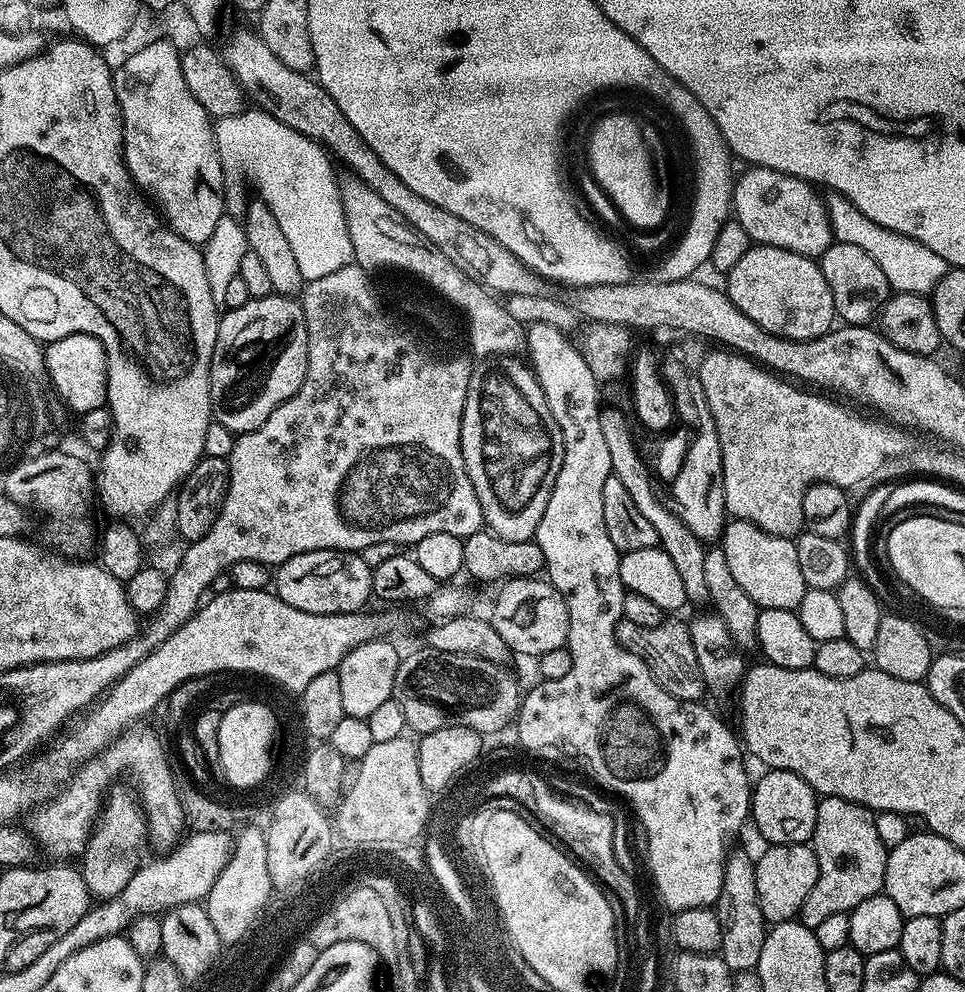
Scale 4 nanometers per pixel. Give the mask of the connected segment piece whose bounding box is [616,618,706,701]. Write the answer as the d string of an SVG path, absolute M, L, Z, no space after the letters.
M665 618L656 626L637 626L635 622L620 619L616 624L616 641L630 654L642 658L654 674L654 678L674 698L679 700L701 699L706 689L702 682L702 674L698 670L698 657L694 654L694 642L690 642L690 630L685 621L680 618Z

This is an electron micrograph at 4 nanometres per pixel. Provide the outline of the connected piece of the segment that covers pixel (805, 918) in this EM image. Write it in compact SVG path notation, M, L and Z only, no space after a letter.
M837 796L823 797L816 806L816 825L810 847L818 858L818 882L814 882L814 890L810 890L806 902L802 902L798 917L800 923L805 924L807 928L814 930L825 918L830 918L830 914L853 912L859 904L866 902L866 898L877 895L883 889L889 849L885 848L882 838L878 838L873 813L861 804Z

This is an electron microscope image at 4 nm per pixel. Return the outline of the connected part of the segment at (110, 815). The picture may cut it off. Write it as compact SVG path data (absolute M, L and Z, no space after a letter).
M126 796L111 800L103 805L82 857L88 895L97 901L114 900L125 889L141 863L140 846L146 842L146 821L137 803Z

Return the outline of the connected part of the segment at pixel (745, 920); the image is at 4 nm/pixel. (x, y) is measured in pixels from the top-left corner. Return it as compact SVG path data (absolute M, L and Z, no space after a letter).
M733 850L725 855L722 894L718 894L714 907L718 914L718 922L722 926L722 942L718 955L734 974L751 973L758 966L758 958L762 958L762 946L766 935L762 906L758 906L756 865L753 857Z

